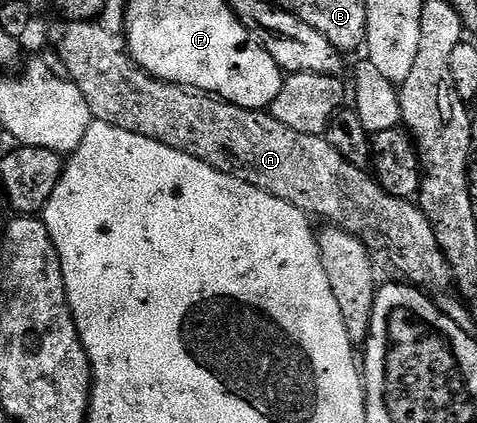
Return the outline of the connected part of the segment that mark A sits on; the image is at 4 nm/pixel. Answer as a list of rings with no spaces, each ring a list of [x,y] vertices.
[[[59,20],[56,23],[51,30],[51,42],[59,49],[66,77],[77,84],[77,88],[81,88],[81,96],[85,96],[85,104],[89,104],[89,112],[95,122],[104,122],[116,130],[133,132],[141,138],[157,140],[160,146],[188,154],[192,160],[204,162],[210,169],[221,172],[226,177],[241,180],[246,186],[261,188],[264,194],[272,194],[281,202],[293,204],[304,215],[324,218],[324,223],[339,226],[348,234],[360,238],[367,249],[376,255],[384,254],[412,286],[431,291],[443,290],[452,285],[449,264],[437,244],[429,220],[418,205],[405,198],[389,196],[389,192],[381,189],[364,167],[345,160],[345,156],[341,156],[341,152],[337,152],[337,148],[329,144],[326,136],[297,132],[274,118],[270,112],[241,108],[201,88],[162,82],[161,79],[146,74],[131,58],[126,37],[117,32],[109,32],[109,28],[98,21]]]

